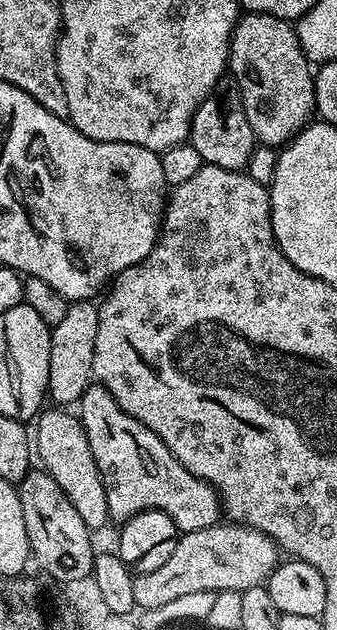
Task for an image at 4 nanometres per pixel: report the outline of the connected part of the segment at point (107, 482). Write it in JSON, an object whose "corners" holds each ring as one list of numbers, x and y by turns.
{"corners":[[97,385,87,387,80,400,82,428,92,445,92,457,104,485,111,520,125,521,141,511,163,511,172,517,179,532,212,527,220,519,218,492,202,479,197,479,136,417,116,405,116,397]]}

